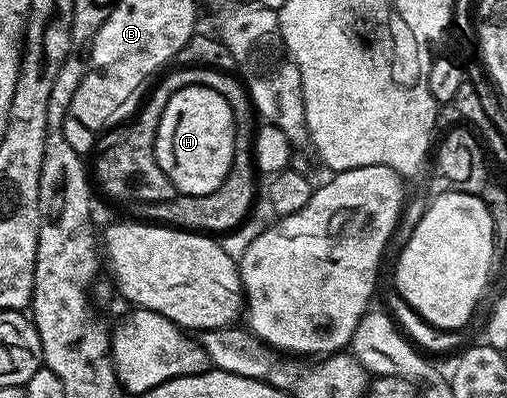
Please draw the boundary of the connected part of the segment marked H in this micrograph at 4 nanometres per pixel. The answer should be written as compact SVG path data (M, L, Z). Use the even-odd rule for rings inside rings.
M188 86L167 100L155 136L155 160L178 195L207 196L215 192L227 180L234 148L233 113L219 92L209 86Z

